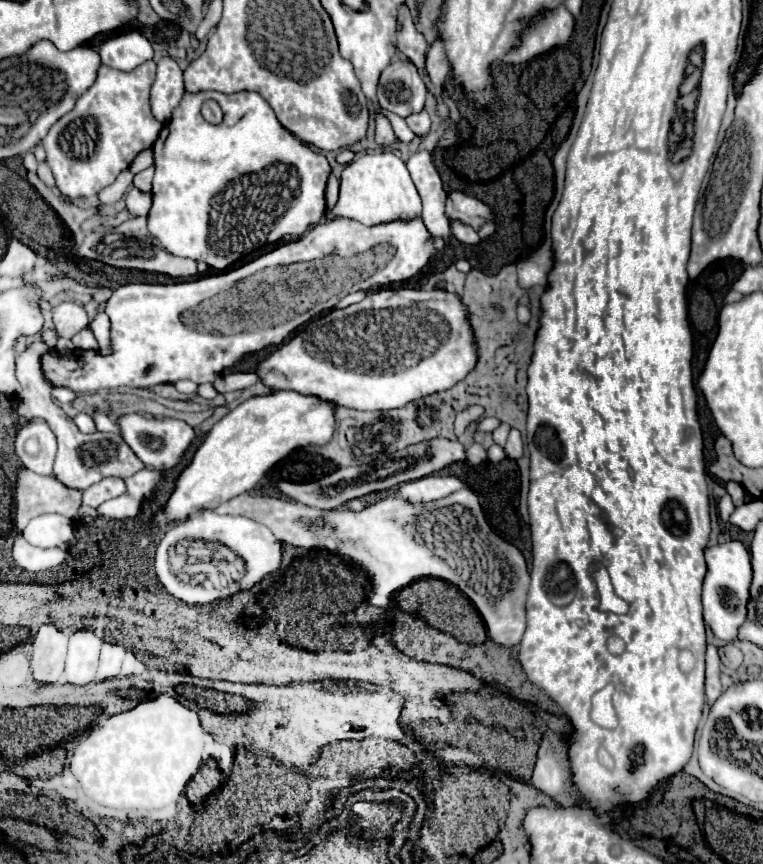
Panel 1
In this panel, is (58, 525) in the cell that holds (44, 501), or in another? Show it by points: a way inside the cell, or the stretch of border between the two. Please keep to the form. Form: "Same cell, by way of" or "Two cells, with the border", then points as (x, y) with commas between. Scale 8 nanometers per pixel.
Two cells, with the border (38, 516), (47, 513), (58, 513), (62, 516), (67, 516), (68, 518), (74, 520)

